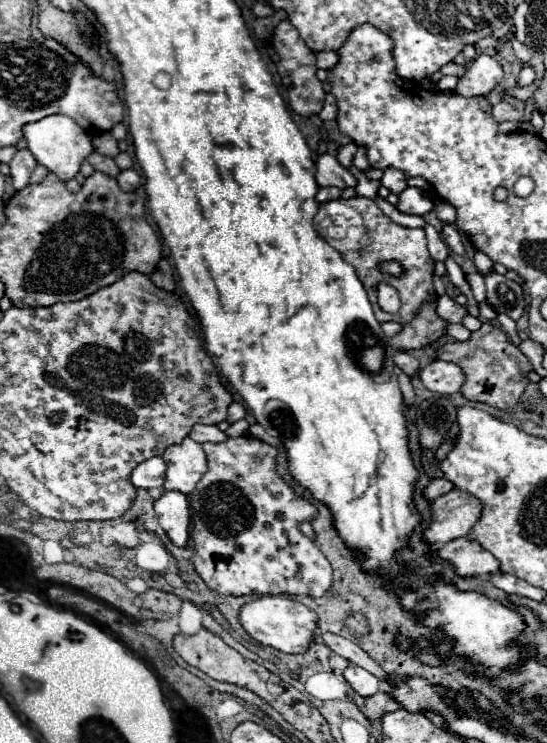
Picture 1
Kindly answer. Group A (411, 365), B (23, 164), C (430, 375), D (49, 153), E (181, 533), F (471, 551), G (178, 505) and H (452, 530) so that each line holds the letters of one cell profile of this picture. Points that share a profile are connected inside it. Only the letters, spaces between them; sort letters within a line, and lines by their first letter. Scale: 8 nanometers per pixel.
A
B
C
D
E G
F
H

